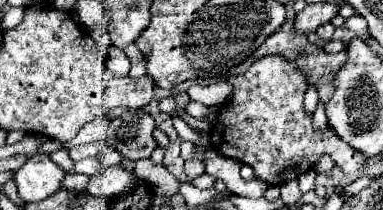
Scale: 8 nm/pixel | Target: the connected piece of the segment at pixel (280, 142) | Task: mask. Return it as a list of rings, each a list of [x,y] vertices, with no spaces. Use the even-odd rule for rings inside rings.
[[[280,55],[262,57],[254,61],[246,73],[236,75],[228,81],[234,85],[234,95],[230,99],[230,103],[234,103],[234,109],[222,111],[218,123],[212,125],[210,137],[218,153],[250,165],[258,179],[272,185],[296,179],[306,173],[322,153],[328,153],[334,163],[346,173],[356,171],[364,161],[364,157],[348,147],[348,143],[336,139],[336,133],[332,129],[312,129],[312,119],[304,113],[302,105],[308,83],[304,75],[300,75],[296,67],[280,59]]]

